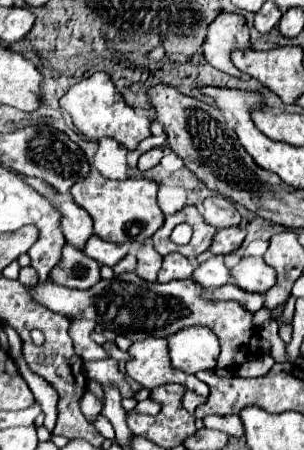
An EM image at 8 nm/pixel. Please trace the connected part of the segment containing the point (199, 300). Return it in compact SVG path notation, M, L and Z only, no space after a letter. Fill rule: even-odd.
M122 273L110 281L102 279L88 291L68 289L48 281L28 287L30 297L54 313L60 313L68 319L92 319L102 329L114 331L116 335L128 337L130 341L142 341L146 337L168 337L188 325L208 325L220 339L216 369L236 369L242 361L248 361L254 355L260 357L262 337L258 327L252 323L254 313L248 313L248 309L236 305L236 301L206 301L206 297L202 297L206 291L210 289L200 289L200 285L196 285L192 279L170 281L162 285L148 283L136 273Z

